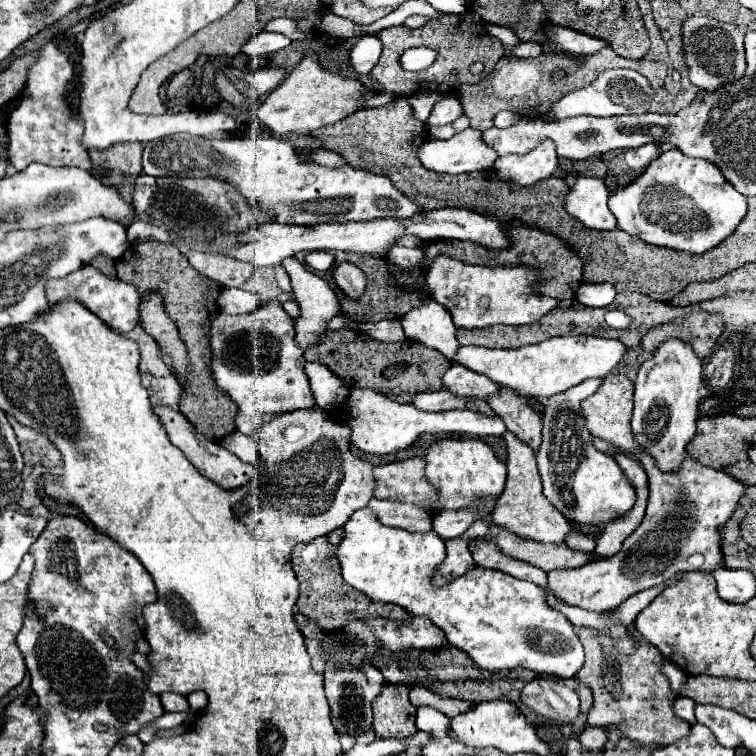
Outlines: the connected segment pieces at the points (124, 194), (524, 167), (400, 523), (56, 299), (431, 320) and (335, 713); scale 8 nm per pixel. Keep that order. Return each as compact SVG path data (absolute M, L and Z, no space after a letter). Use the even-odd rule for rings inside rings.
M120 143L106 151L92 151L90 161L94 167L92 177L100 183L116 187L124 203L132 205L132 185L142 173L142 143ZM118 171L124 177L124 183L112 185L110 173Z
M542 141L526 155L498 157L494 169L500 179L516 181L520 185L532 185L538 179L550 177L558 169L558 155L552 141Z
M372 499L368 507L376 513L378 521L390 527L400 527L404 531L418 531L418 533L428 533L432 531L432 517L414 505L400 505L392 501L378 501Z
M84 265L82 269L62 277L62 279L48 279L46 297L48 297L50 307L60 303L62 299L76 299L86 309L90 309L98 319L108 323L110 329L114 329L118 333L128 333L139 322L141 296L140 291L136 291L136 285L126 283L122 279L110 279L92 265Z
M428 299L424 305L404 315L402 327L410 341L438 349L446 357L452 357L452 353L456 353L456 349L460 347L450 313L434 299Z
M326 659L324 665L324 693L330 705L332 725L338 733L362 735L372 727L372 701L380 693L384 683L382 673L374 665L364 665L364 669L336 669L332 659Z

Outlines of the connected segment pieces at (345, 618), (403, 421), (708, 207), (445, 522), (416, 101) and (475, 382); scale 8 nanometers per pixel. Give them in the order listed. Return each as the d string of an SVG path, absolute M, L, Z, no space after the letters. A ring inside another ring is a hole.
M316 537L310 543L304 543L302 547L294 547L290 561L292 561L292 569L296 573L296 579L300 581L300 597L296 601L296 611L302 613L306 619L316 621L318 627L322 629L322 633L336 633L338 629L344 629L344 625L352 619L384 617L384 619L408 621L410 613L404 611L402 607L374 603L364 593L352 589L342 579L336 549L338 549L338 545L332 545L328 541L328 537Z
M350 389L344 403L336 405L330 411L330 415L340 425L350 427L350 431L352 431L352 435L348 439L350 445L356 445L360 451L372 453L372 455L388 455L388 453L402 451L406 447L410 447L424 433L430 433L430 435L458 433L458 435L470 435L470 437L484 437L484 435L500 437L506 429L506 425L502 423L500 417L486 417L474 409L430 413L430 411L420 411L414 405L396 403L372 389Z
M672 149L656 157L630 185L616 189L608 199L608 207L618 221L618 229L650 245L700 255L732 235L746 215L746 197L712 163L686 157L678 149Z
M498 499L484 501L484 505L476 505L476 509L458 509L458 511L446 509L434 517L434 531L444 541L452 539L452 537L460 537L476 519L488 517L492 513L492 509L496 507L496 501Z
M420 91L420 93L412 95L412 97L410 97L410 105L412 105L412 109L414 109L416 119L420 119L420 121L426 123L428 115L430 115L430 111L432 111L432 105L434 105L438 99L440 99L440 93L436 93L436 91Z
M454 363L454 367L450 367L450 373L444 375L444 389L456 395L464 395L468 399L486 399L498 389L498 385L488 377L472 373L472 369L464 369L464 365Z

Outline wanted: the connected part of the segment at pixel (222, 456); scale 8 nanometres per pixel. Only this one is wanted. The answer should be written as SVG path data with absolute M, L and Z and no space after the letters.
M156 405L156 407L154 407L154 413L160 417L160 421L162 421L162 425L164 425L164 429L166 429L166 433L168 433L170 441L186 453L186 457L196 465L196 469L198 469L204 477L208 477L210 481L214 481L214 483L216 483L216 485L220 485L222 489L232 491L232 489L244 487L248 481L252 481L252 479L254 479L256 469L254 469L250 463L240 461L234 453L226 451L226 449L224 449L224 447L220 447L218 443L208 441L204 435L196 433L194 425L192 425L192 423L190 423L182 413L180 413L180 411L174 411L174 409L170 409L170 407Z

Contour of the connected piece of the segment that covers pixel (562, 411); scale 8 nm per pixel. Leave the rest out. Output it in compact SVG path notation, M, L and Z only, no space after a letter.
M588 379L548 399L542 413L542 445L536 451L546 499L568 521L576 521L578 525L604 525L620 519L636 503L636 487L628 481L624 471L610 455L592 445L592 435L580 417L580 401L594 395L600 383L602 379Z

